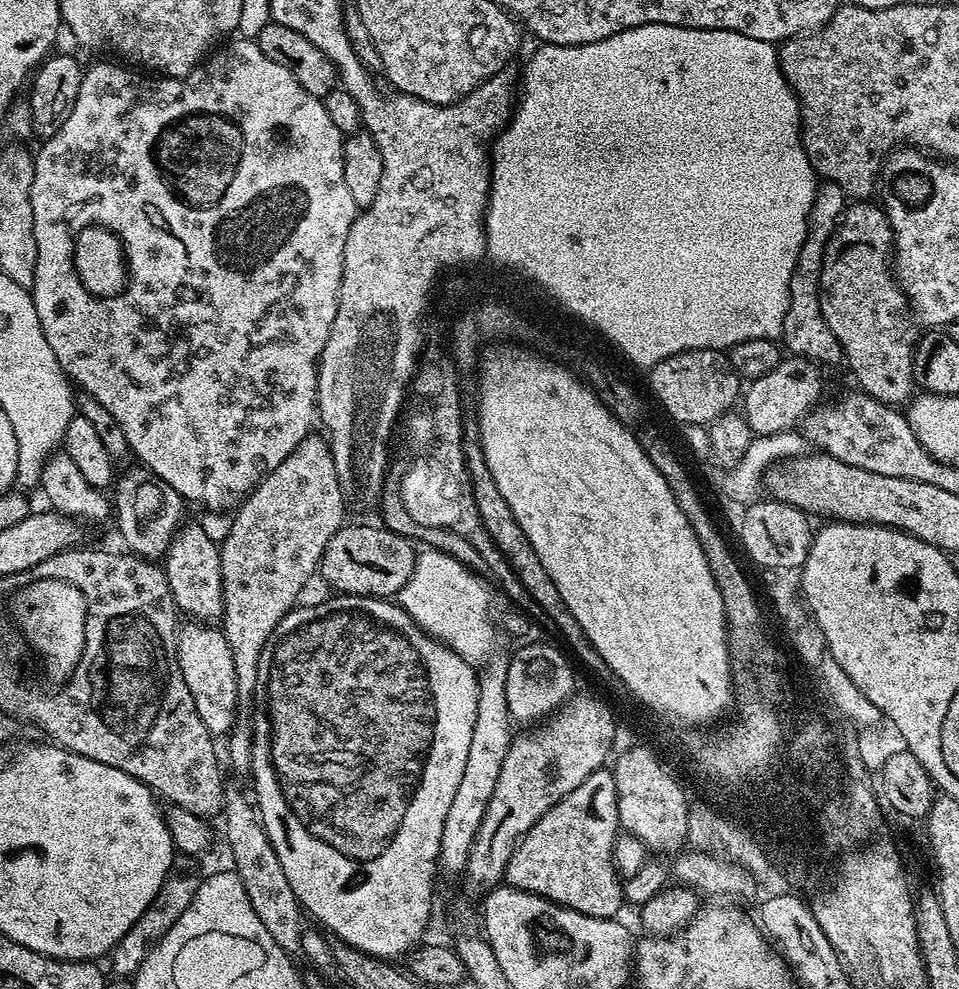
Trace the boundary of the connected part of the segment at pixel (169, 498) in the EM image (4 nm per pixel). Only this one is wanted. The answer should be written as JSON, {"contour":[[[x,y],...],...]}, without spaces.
{"contour":[[[143,466],[128,468],[117,475],[114,480],[114,520],[116,528],[124,539],[123,546],[129,553],[135,553],[148,561],[159,561],[168,550],[168,546],[181,527],[184,519],[184,497],[170,486],[170,482],[162,482],[154,470]]]}

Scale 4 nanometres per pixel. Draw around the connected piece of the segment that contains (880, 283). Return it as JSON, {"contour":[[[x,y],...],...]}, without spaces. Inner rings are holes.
{"contour":[[[872,202],[849,203],[844,209],[844,214],[841,216],[835,232],[833,232],[832,237],[828,239],[828,245],[824,251],[824,261],[822,262],[822,274],[820,275],[820,305],[822,306],[822,314],[826,318],[826,326],[832,331],[834,338],[840,344],[843,359],[846,361],[846,364],[848,360],[849,370],[856,375],[856,380],[860,383],[857,385],[859,385],[868,396],[872,396],[878,402],[889,406],[900,406],[900,403],[903,405],[914,392],[914,381],[912,379],[912,350],[914,344],[911,339],[908,341],[908,324],[904,321],[904,312],[906,316],[906,297],[904,291],[900,289],[900,285],[894,275],[893,265],[890,263],[890,257],[894,252],[892,227],[890,226],[888,215],[885,214],[883,207],[876,202],[873,202],[873,204],[868,203]]]}

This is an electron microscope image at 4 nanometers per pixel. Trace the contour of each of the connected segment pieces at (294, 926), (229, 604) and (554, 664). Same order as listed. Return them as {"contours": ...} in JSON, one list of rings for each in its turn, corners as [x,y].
{"contours":[[[[229,787],[224,793],[223,820],[224,836],[228,839],[228,848],[232,851],[233,862],[236,863],[234,871],[250,898],[254,914],[258,914],[262,926],[266,926],[266,930],[274,938],[274,942],[278,942],[283,952],[299,953],[302,933],[300,898],[294,894],[286,878],[286,870],[282,870],[282,862],[278,862],[278,854],[260,821],[260,813],[255,803],[249,797],[247,800],[238,789]]],[[[317,434],[308,435],[308,437],[304,439],[274,471],[267,473],[267,475],[261,479],[260,483],[243,497],[244,505],[237,510],[236,517],[233,518],[232,525],[228,528],[228,537],[226,537],[224,542],[222,541],[219,545],[221,558],[221,588],[222,598],[224,599],[222,631],[226,638],[226,642],[230,646],[230,650],[233,652],[238,695],[242,698],[246,698],[246,695],[252,695],[253,697],[257,693],[257,666],[260,661],[260,654],[264,649],[270,634],[273,629],[276,628],[277,622],[283,618],[285,613],[291,611],[292,608],[295,607],[295,604],[299,601],[297,598],[306,582],[312,574],[315,575],[328,542],[333,535],[339,531],[346,520],[344,519],[344,487],[340,483],[340,475],[337,473],[337,467],[334,466],[333,454],[331,450],[329,450],[327,439],[321,435],[320,437],[316,435]]],[[[528,644],[522,647],[518,653],[512,654],[511,658],[509,659],[510,664],[509,668],[507,669],[507,680],[506,680],[506,698],[507,698],[507,708],[511,717],[515,720],[532,720],[528,722],[534,722],[538,719],[547,717],[551,715],[552,712],[557,710],[567,699],[569,699],[574,693],[574,672],[572,670],[571,664],[568,662],[567,658],[554,646],[550,644]]]]}

